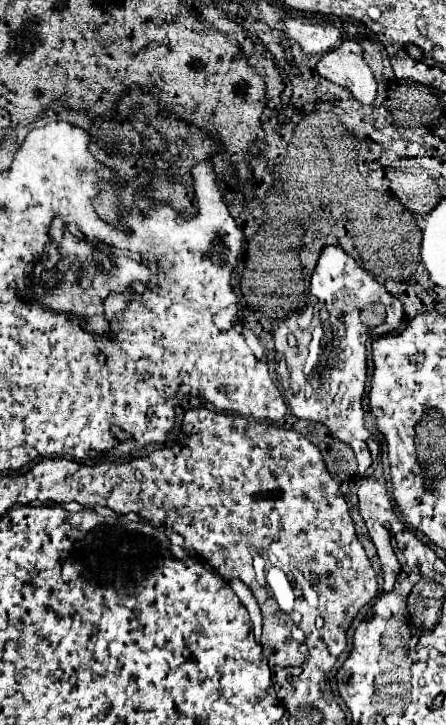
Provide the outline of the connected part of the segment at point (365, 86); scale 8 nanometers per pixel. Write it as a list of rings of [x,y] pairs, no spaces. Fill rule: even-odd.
[[[344,41],[318,61],[320,77],[346,87],[362,105],[372,105],[376,99],[376,79],[362,57],[356,41]]]

